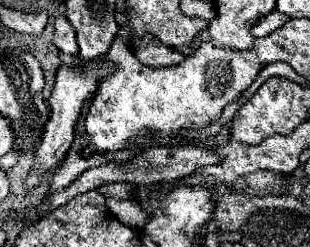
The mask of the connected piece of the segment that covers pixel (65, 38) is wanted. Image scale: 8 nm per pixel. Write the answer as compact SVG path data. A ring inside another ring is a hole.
M58 16L54 22L54 46L68 56L78 54L78 44L76 44L76 32L72 24L66 20L66 16Z

